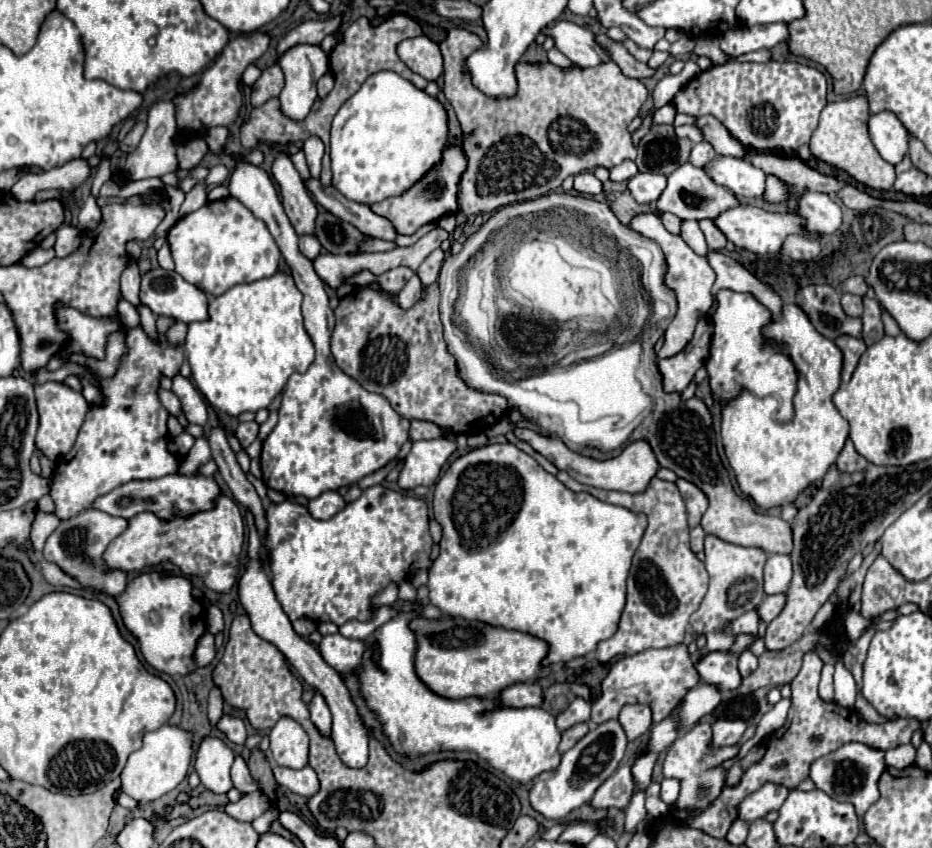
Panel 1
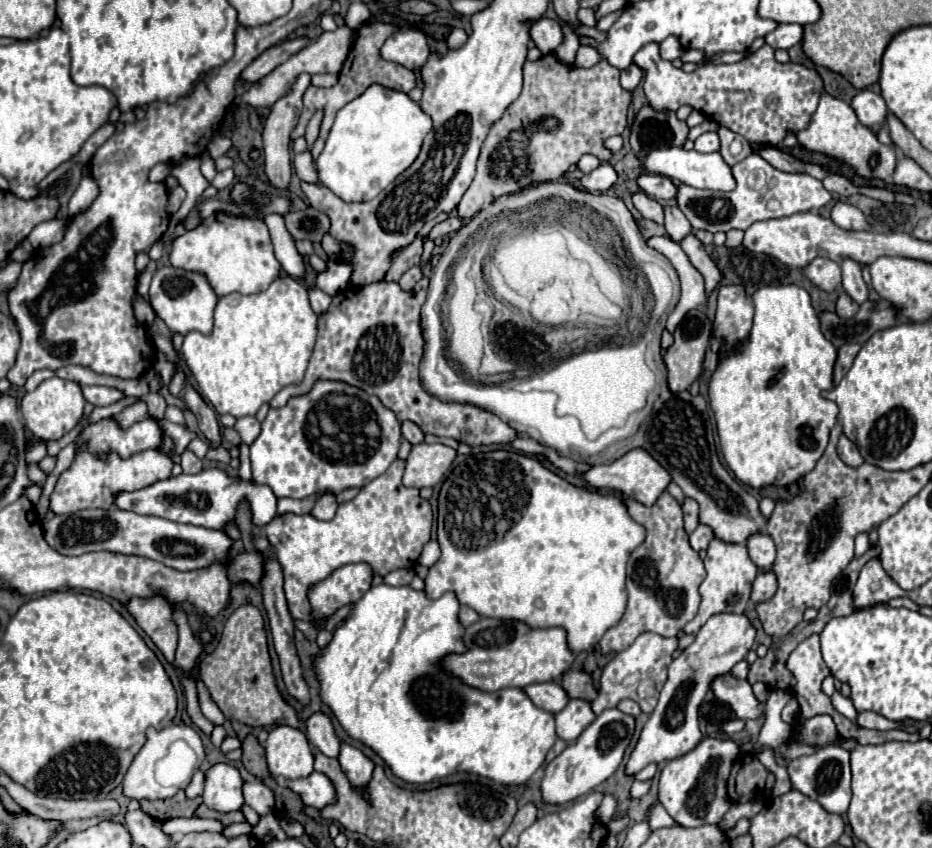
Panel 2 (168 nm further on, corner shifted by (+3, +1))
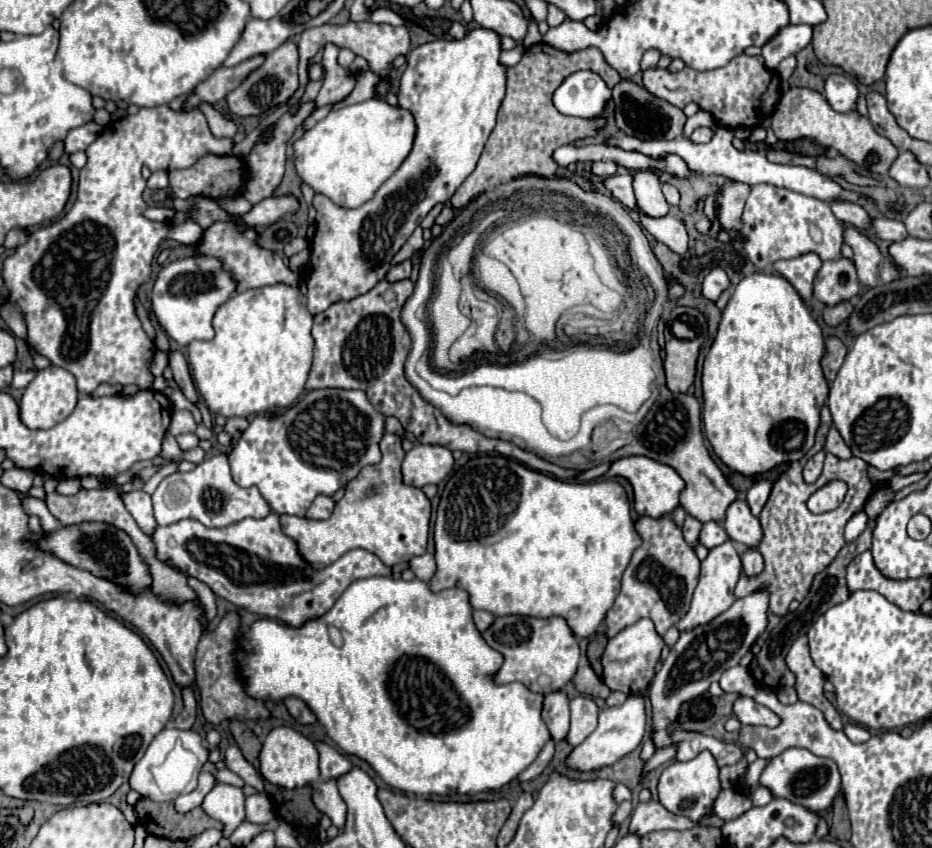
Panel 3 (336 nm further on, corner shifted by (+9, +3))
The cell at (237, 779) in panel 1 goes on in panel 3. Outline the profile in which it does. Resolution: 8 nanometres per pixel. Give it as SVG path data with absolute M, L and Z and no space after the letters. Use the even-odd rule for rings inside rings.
M256 792L246 798L246 820L248 822L266 824L272 818L274 818L274 812L272 812L272 804L270 804L268 796Z

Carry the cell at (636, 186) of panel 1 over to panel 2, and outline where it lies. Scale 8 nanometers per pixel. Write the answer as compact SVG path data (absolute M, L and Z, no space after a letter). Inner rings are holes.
M642 174L638 178L638 186L640 190L644 190L648 196L660 200L660 202L668 202L676 196L676 186L672 184L670 178L664 176L652 176L652 174Z

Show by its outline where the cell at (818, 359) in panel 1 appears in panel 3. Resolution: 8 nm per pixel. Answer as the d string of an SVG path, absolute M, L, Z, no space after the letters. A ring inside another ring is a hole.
M752 274L746 276L738 282L738 286L732 292L732 298L728 302L728 306L722 312L722 320L718 326L718 334L712 342L710 352L704 358L704 368L702 368L702 388L704 388L704 430L706 430L706 438L714 450L714 454L732 470L744 476L756 476L756 474L764 474L770 472L772 468L780 466L780 464L790 464L796 462L800 458L806 456L806 452L814 446L816 440L816 432L820 426L820 408L824 406L826 398L828 398L828 382L822 374L822 358L826 354L826 346L824 346L824 338L822 338L822 330L818 326L818 322L814 320L814 316L810 314L810 310L806 308L804 300L800 298L800 294L796 292L796 288L782 276L776 274Z

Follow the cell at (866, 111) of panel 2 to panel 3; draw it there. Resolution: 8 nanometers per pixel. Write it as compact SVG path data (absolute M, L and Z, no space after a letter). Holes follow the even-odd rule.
M832 74L826 78L826 90L824 96L828 100L828 104L836 110L836 112L854 112L856 110L856 100L858 100L858 88L856 84L842 76L842 74Z

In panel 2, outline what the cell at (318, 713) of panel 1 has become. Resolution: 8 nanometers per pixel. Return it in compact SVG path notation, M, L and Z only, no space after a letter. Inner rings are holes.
M316 712L310 716L310 720L306 722L306 736L310 740L310 744L322 752L328 758L338 758L340 754L340 740L334 734L334 728L330 724L330 718L322 712Z

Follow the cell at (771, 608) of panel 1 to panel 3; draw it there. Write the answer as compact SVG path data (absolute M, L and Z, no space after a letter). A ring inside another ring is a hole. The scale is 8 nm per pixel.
M746 550L746 554L742 556L742 568L746 576L756 576L764 570L764 560L760 556L760 552L756 550Z

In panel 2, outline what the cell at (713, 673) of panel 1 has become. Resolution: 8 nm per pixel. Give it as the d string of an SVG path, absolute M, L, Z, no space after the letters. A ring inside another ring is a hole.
M724 674L712 682L712 692L720 702L730 704L734 714L742 720L756 720L764 714L764 704L754 696L748 680Z

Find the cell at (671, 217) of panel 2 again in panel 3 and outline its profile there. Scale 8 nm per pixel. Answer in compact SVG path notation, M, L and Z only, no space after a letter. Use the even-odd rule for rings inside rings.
M650 170L634 172L634 192L636 192L638 206L646 216L662 218L670 212L670 206L662 196L662 188L656 172Z

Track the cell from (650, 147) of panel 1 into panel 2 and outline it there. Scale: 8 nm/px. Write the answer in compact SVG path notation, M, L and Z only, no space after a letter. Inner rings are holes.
M642 106L630 126L630 148L636 156L644 156L654 148L682 146L688 138L688 126L684 120L676 118L676 112L654 110L652 106Z

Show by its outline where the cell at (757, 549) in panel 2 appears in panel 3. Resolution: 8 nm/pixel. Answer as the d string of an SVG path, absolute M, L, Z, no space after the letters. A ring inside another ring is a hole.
M738 498L728 510L726 510L726 520L724 520L724 528L728 532L728 536L734 542L740 542L748 548L758 548L764 532L760 526L760 520L756 516L752 516L748 504Z

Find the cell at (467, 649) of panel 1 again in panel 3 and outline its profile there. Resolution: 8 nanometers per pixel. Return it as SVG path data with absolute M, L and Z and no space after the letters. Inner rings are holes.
M502 616L492 622L488 630L482 632L486 644L498 650L504 656L504 664L494 674L496 684L522 682L532 692L546 694L560 690L566 682L572 680L578 660L580 648L576 636L570 632L566 620L562 618L530 618L530 616Z

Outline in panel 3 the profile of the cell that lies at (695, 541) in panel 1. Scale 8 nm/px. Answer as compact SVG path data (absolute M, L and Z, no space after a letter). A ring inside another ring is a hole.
M706 522L706 524L702 526L702 530L700 530L700 538L698 538L698 540L700 540L700 544L704 544L706 548L714 548L714 546L726 542L728 536L726 536L726 530L724 530L722 524L718 524L718 522Z

